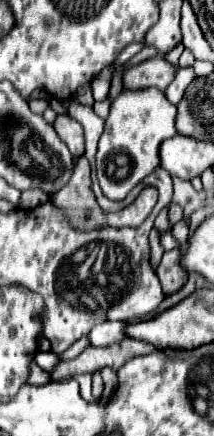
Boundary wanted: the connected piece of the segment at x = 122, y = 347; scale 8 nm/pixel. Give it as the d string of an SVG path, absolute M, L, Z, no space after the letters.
M124 339L122 343L114 343L108 347L86 347L76 359L72 361L60 361L52 371L50 371L50 381L64 381L72 375L80 375L80 373L94 373L102 367L112 367L118 369L122 367L128 359L136 357L136 355L144 355L154 351L154 347L140 343L140 341L132 341L132 339Z

